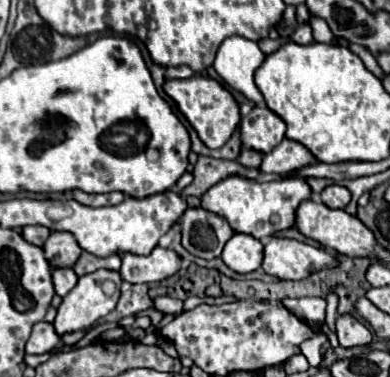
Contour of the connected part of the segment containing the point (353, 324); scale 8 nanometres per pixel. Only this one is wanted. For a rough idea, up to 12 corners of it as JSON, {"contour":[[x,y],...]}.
{"contour":[[351,315],[337,319],[341,347],[369,345],[371,329]]}

